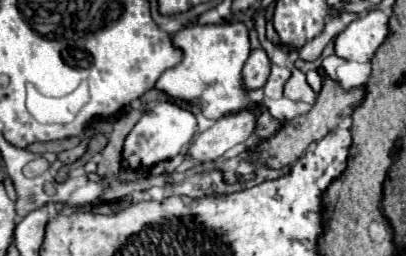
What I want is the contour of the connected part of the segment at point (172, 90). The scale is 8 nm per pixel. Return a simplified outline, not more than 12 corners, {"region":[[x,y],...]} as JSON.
{"region":[[243,22],[187,24],[173,36],[183,60],[157,90],[219,120],[261,110],[255,132],[283,126],[241,82]]}

